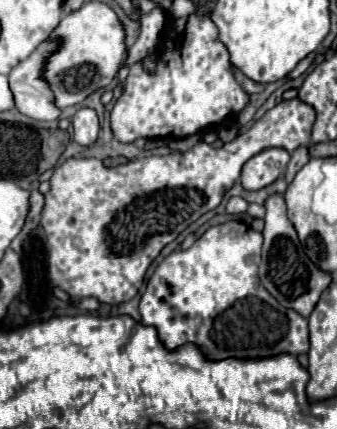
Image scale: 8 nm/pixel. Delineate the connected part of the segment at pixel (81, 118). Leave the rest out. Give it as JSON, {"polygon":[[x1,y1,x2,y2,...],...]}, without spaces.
{"polygon":[[79,109,75,113,75,117,71,119,73,123,73,139,79,143,79,145,93,145,97,141,97,135,99,135,99,117,93,109]]}

